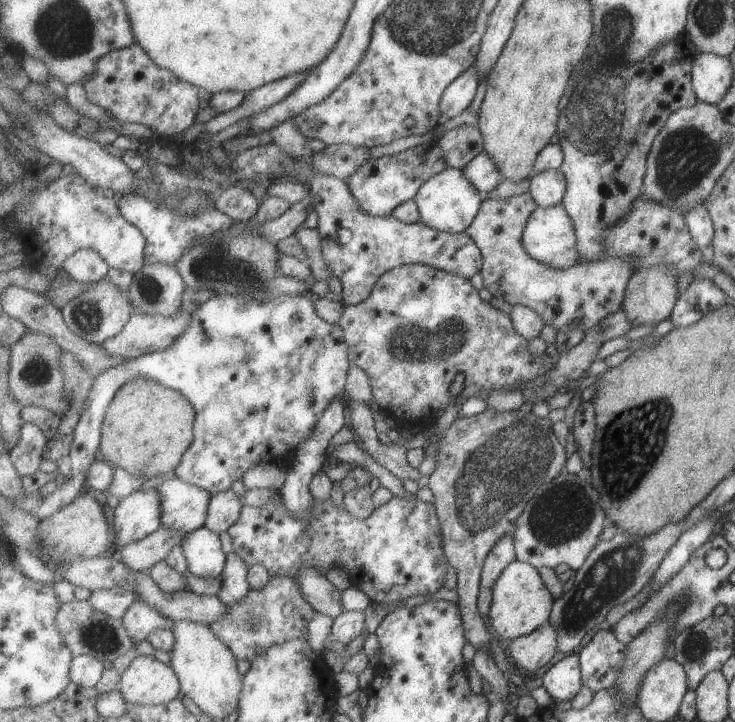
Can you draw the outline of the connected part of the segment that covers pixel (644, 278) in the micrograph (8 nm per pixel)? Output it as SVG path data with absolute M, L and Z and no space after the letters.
M659 264L633 271L625 288L621 307L633 327L658 324L669 317L678 298L677 277L671 266L659 266Z

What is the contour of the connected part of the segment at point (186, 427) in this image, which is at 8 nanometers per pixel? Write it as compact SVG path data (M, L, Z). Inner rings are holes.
M137 378L119 390L107 410L102 428L100 457L146 480L165 474L173 478L194 440L196 411L181 393L157 380Z

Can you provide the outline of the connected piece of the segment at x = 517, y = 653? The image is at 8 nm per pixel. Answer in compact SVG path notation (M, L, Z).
M546 623L529 635L504 643L503 647L515 661L515 667L525 675L542 674L557 656L558 632L553 624Z

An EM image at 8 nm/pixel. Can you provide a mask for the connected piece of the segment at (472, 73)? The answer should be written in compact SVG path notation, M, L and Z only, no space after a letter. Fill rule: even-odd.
M473 64L443 94L443 99L441 100L441 120L449 120L460 115L466 108L469 108L471 102L475 100L475 94L479 92L479 84L481 84L481 78L479 78L477 66Z

